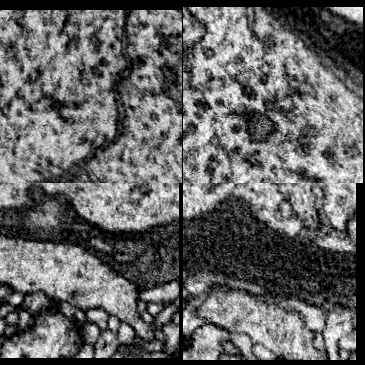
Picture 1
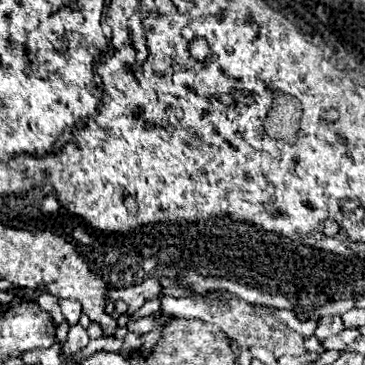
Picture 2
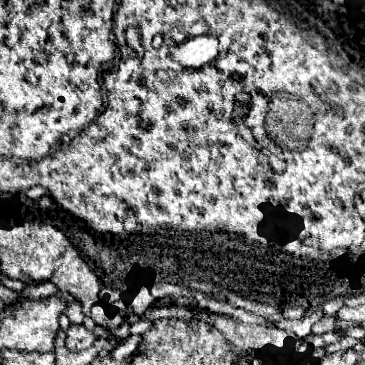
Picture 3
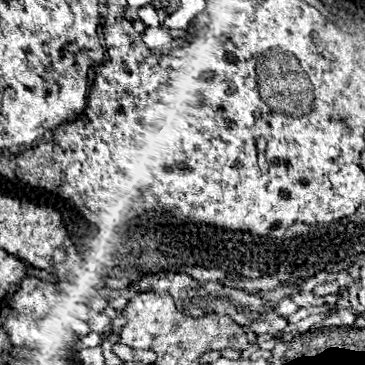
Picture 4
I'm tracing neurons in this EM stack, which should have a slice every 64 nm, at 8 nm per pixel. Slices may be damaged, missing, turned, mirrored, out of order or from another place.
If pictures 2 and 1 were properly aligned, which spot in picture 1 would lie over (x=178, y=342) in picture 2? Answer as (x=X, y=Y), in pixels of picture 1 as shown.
(x=202, y=346)

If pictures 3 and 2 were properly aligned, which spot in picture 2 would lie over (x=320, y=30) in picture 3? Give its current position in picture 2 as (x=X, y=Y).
(x=318, y=25)

